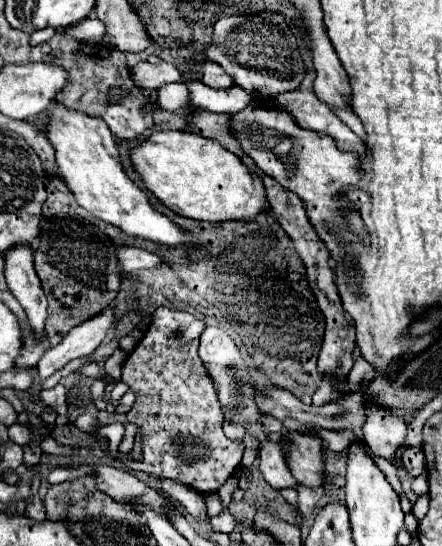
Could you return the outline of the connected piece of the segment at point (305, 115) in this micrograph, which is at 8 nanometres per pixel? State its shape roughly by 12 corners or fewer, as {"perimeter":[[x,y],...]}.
{"perimeter":[[315,72],[299,88],[257,106],[291,114],[297,126],[327,132],[345,152],[365,146],[313,92]]}

